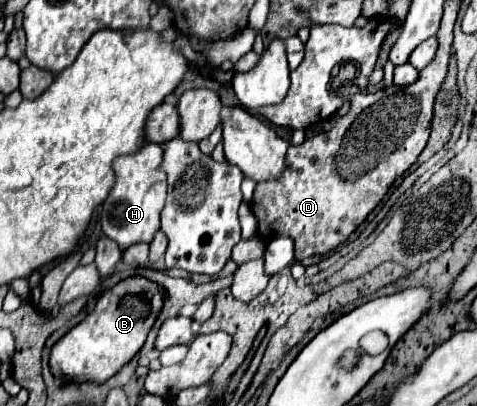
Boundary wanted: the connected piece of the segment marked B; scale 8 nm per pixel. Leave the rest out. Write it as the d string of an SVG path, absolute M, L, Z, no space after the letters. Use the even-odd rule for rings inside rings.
M132 276L106 290L94 310L76 324L62 340L58 340L50 354L50 372L68 382L94 382L104 384L120 372L144 346L162 310L162 290L158 284L144 276Z

